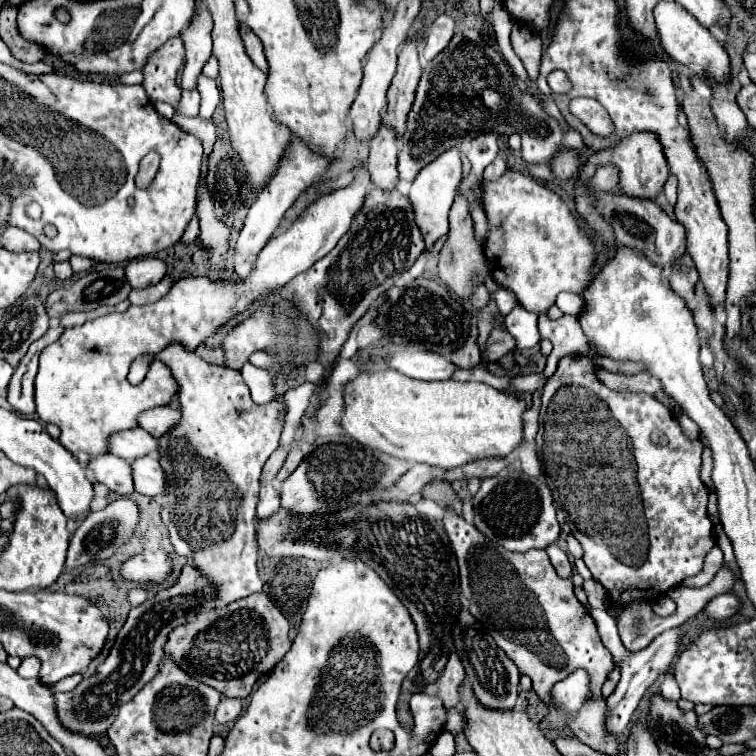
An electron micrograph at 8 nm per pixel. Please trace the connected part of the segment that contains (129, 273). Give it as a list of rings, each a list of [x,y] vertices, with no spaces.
[[[154,256],[132,260],[126,266],[126,278],[134,288],[148,288],[158,284],[166,274],[166,262]]]

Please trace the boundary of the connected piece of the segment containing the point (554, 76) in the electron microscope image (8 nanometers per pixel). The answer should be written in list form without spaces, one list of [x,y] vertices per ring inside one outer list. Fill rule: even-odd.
[[[555,70],[549,74],[548,84],[556,93],[566,93],[571,88],[571,82],[562,70]]]

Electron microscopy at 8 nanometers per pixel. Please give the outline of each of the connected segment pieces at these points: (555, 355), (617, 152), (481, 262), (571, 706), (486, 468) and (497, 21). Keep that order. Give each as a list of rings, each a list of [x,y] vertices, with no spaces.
[[[540,314],[538,328],[542,338],[548,338],[554,344],[554,350],[548,356],[548,364],[544,368],[544,376],[552,376],[558,368],[560,358],[568,354],[580,353],[590,359],[598,358],[590,353],[588,340],[584,338],[576,316],[562,316],[560,320],[550,320],[546,314]]]
[[[634,132],[626,138],[622,138],[614,148],[600,150],[600,152],[592,154],[588,164],[582,170],[580,182],[586,180],[586,178],[592,178],[596,166],[604,164],[604,162],[616,164],[618,170],[620,170],[620,186],[624,186],[624,192],[632,194],[632,196],[640,196],[640,198],[656,198],[656,194],[662,190],[662,186],[664,186],[664,182],[670,174],[662,144],[660,144],[658,136],[652,134],[652,132]]]
[[[458,196],[450,208],[450,232],[448,238],[440,250],[440,262],[438,262],[438,274],[448,288],[460,296],[462,300],[470,300],[474,294],[474,288],[478,284],[484,284],[488,276],[488,262],[482,252],[482,244],[474,238],[474,222],[468,210],[468,202]]]
[[[576,670],[562,682],[556,682],[556,686],[552,688],[552,702],[562,708],[562,714],[552,710],[548,714],[550,726],[552,728],[566,726],[568,718],[578,714],[586,696],[588,696],[588,674],[584,674],[584,670]]]
[[[490,458],[488,462],[468,462],[468,466],[462,466],[462,472],[466,478],[490,478],[490,476],[496,476],[502,468],[506,468],[506,460],[496,460],[496,458]]]
[[[496,4],[492,8],[492,12],[488,14],[488,20],[492,22],[494,30],[496,30],[496,42],[499,47],[502,56],[506,58],[508,66],[512,68],[512,72],[524,80],[528,86],[530,86],[530,80],[528,80],[528,74],[520,62],[520,58],[515,54],[510,41],[510,34],[512,31],[512,26],[514,26],[514,18],[508,14],[508,10],[504,10],[502,4]]]

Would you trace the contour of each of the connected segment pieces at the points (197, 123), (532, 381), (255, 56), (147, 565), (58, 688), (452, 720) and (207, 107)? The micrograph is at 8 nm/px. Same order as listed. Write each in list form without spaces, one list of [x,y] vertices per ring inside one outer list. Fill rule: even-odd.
[[[174,116],[172,122],[176,126],[180,126],[182,130],[198,136],[202,140],[202,146],[204,146],[204,154],[202,154],[202,166],[200,166],[200,178],[198,178],[198,184],[202,184],[202,178],[204,174],[208,172],[208,164],[206,164],[206,158],[210,156],[210,152],[213,150],[214,142],[216,142],[216,128],[214,128],[214,122],[212,120],[200,120],[198,116]]]
[[[541,373],[523,375],[512,380],[512,388],[510,390],[534,393],[536,390],[542,389],[545,383],[546,380],[543,379]]]
[[[240,26],[240,34],[242,34],[242,40],[244,40],[244,46],[246,46],[246,54],[250,56],[250,60],[264,72],[268,72],[268,62],[266,62],[266,56],[264,56],[264,48],[262,48],[262,42],[260,38],[256,38],[256,34],[252,30],[248,30],[248,26]]]
[[[146,550],[122,564],[120,576],[128,582],[162,582],[172,570],[164,550]]]
[[[75,674],[60,680],[49,688],[52,690],[52,693],[72,691],[82,681],[82,679],[83,676],[81,674]]]
[[[459,703],[456,706],[456,712],[448,718],[448,722],[446,722],[446,728],[444,730],[448,730],[448,732],[452,732],[452,734],[458,734],[458,732],[462,732],[462,710],[464,709],[464,704]]]
[[[204,74],[198,80],[198,92],[200,92],[201,103],[198,116],[202,119],[211,119],[218,102],[220,102],[220,90],[218,84]]]

